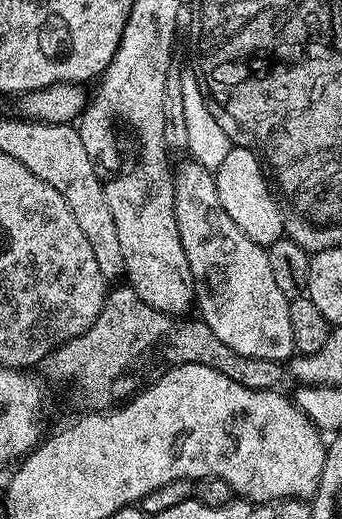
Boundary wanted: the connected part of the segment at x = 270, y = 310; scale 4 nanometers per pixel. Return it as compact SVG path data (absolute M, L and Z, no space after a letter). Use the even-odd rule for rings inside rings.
M191 160L187 164L176 173L173 195L179 240L183 240L183 252L191 268L195 306L201 309L200 321L242 358L279 363L292 359L295 351L289 311L291 300L275 284L271 263L267 260L268 249L255 244L223 212L216 177L198 162Z

